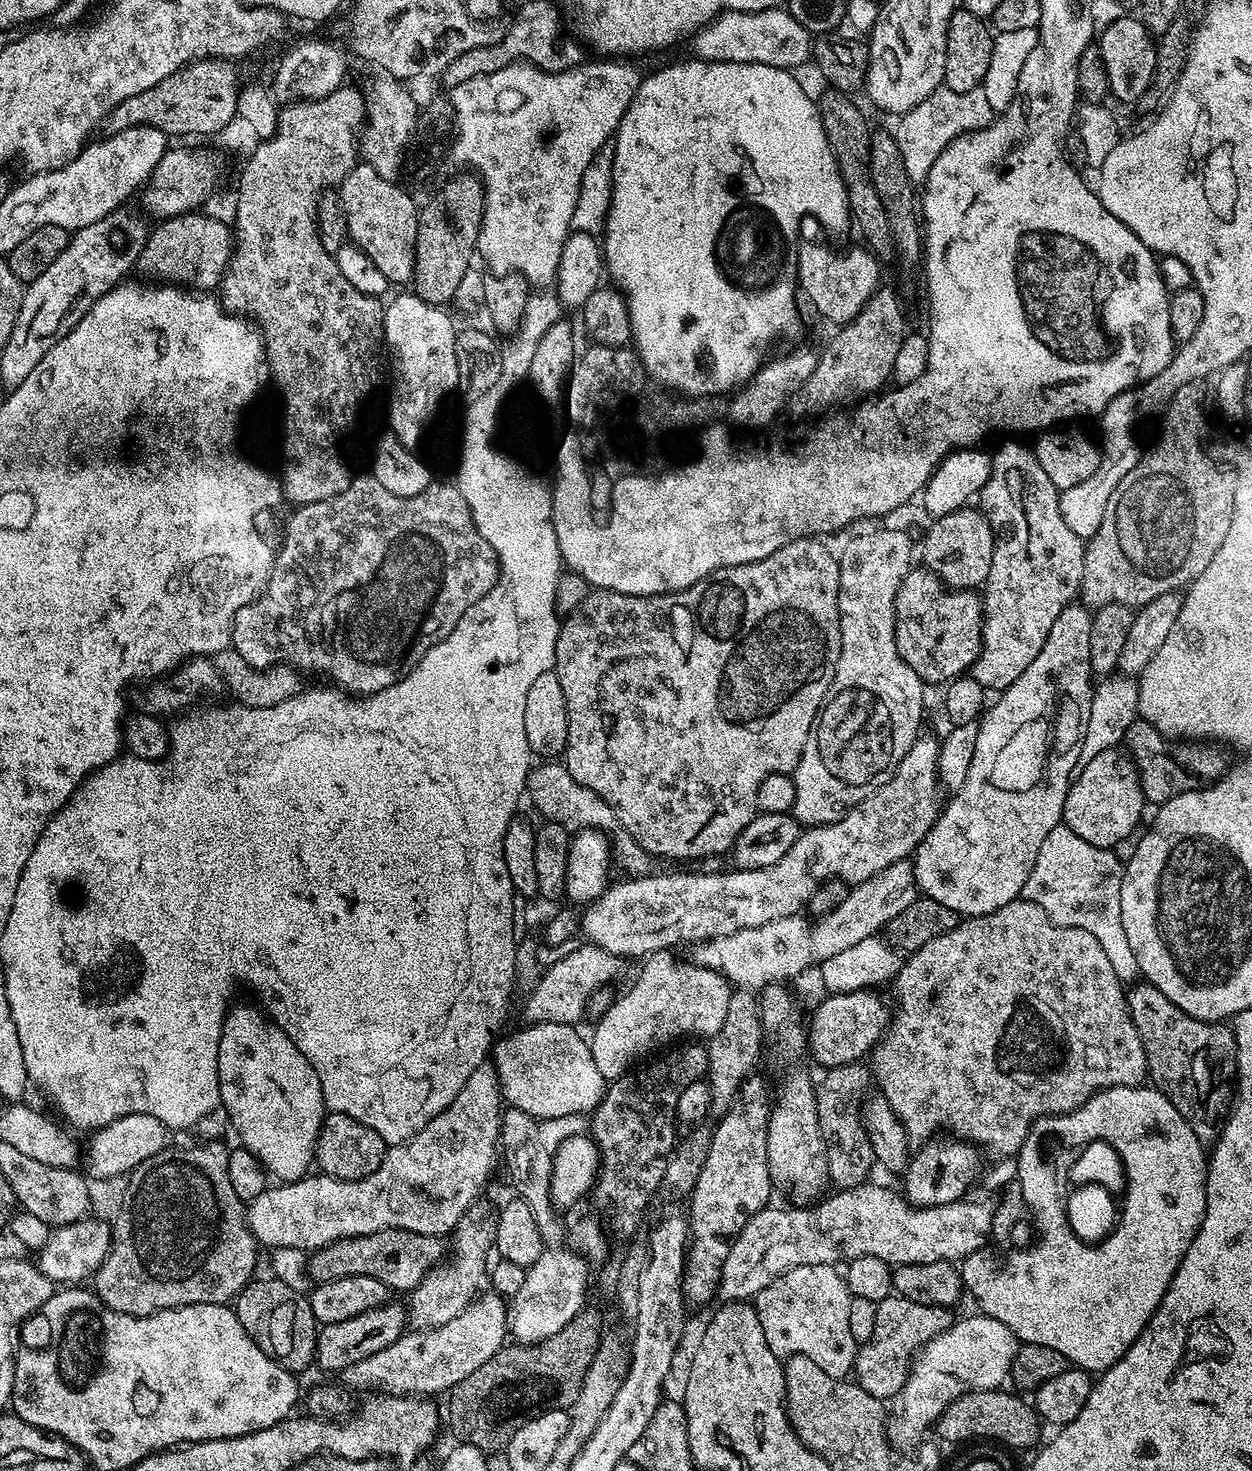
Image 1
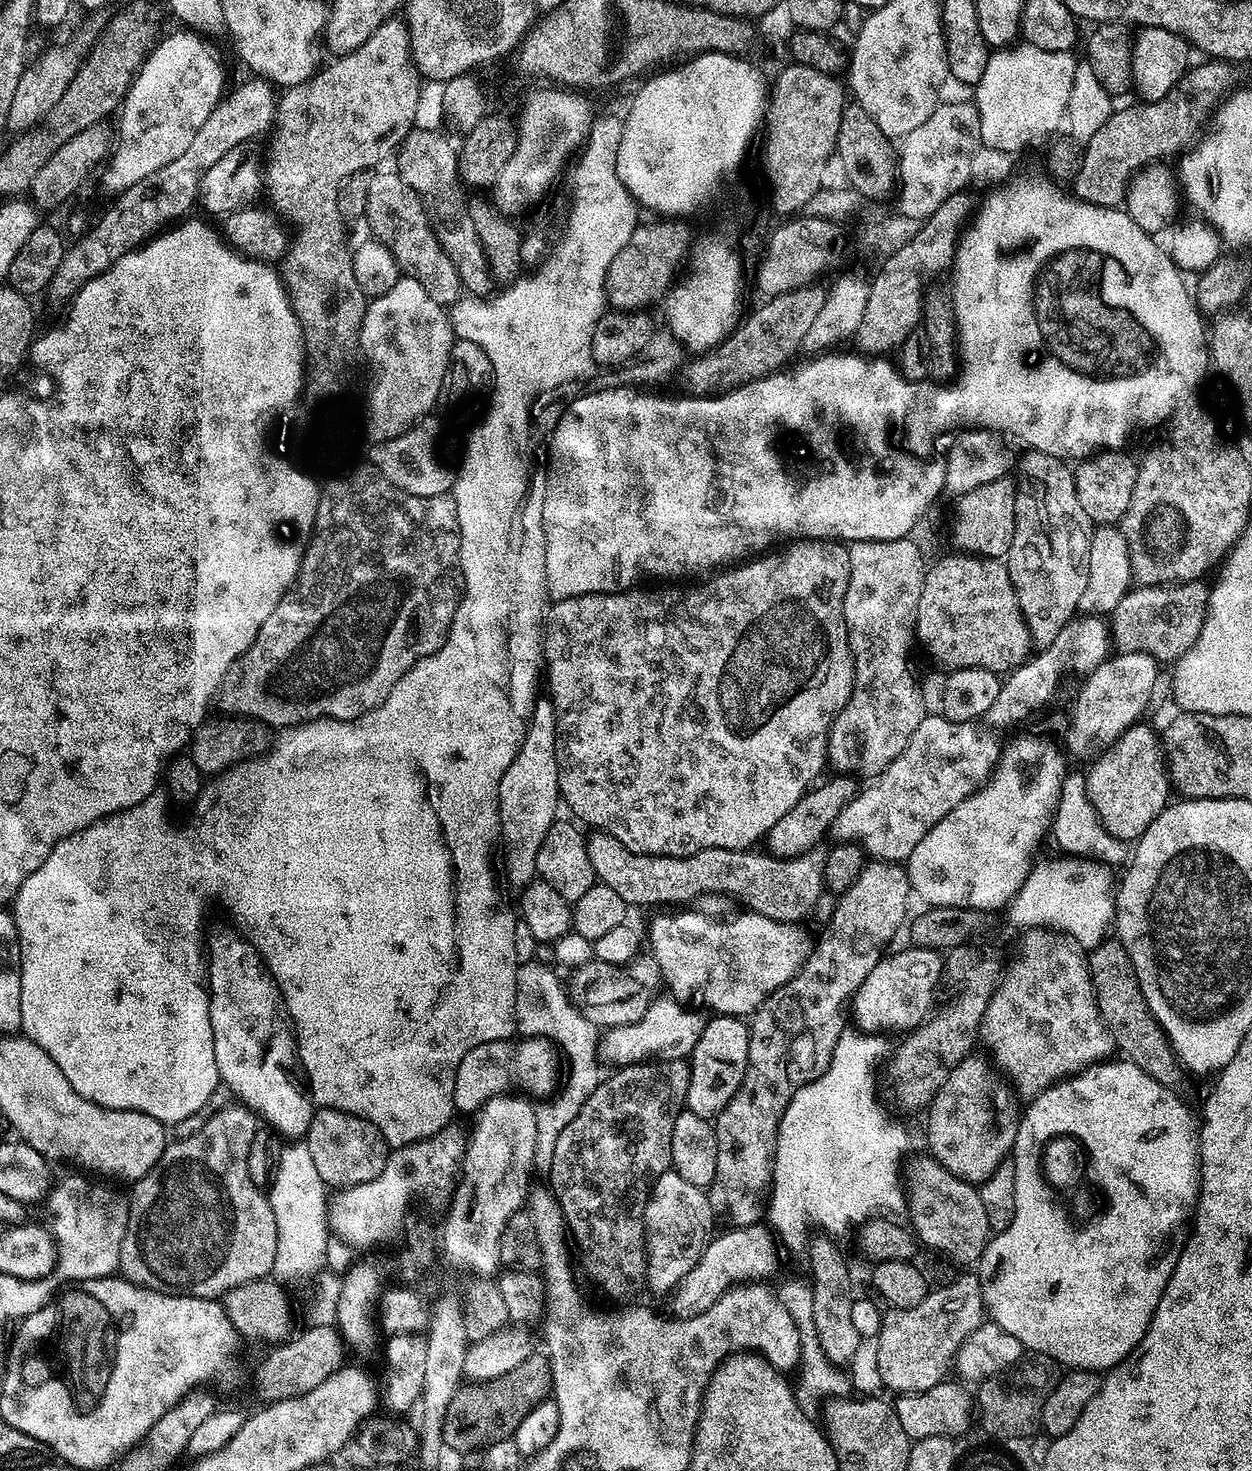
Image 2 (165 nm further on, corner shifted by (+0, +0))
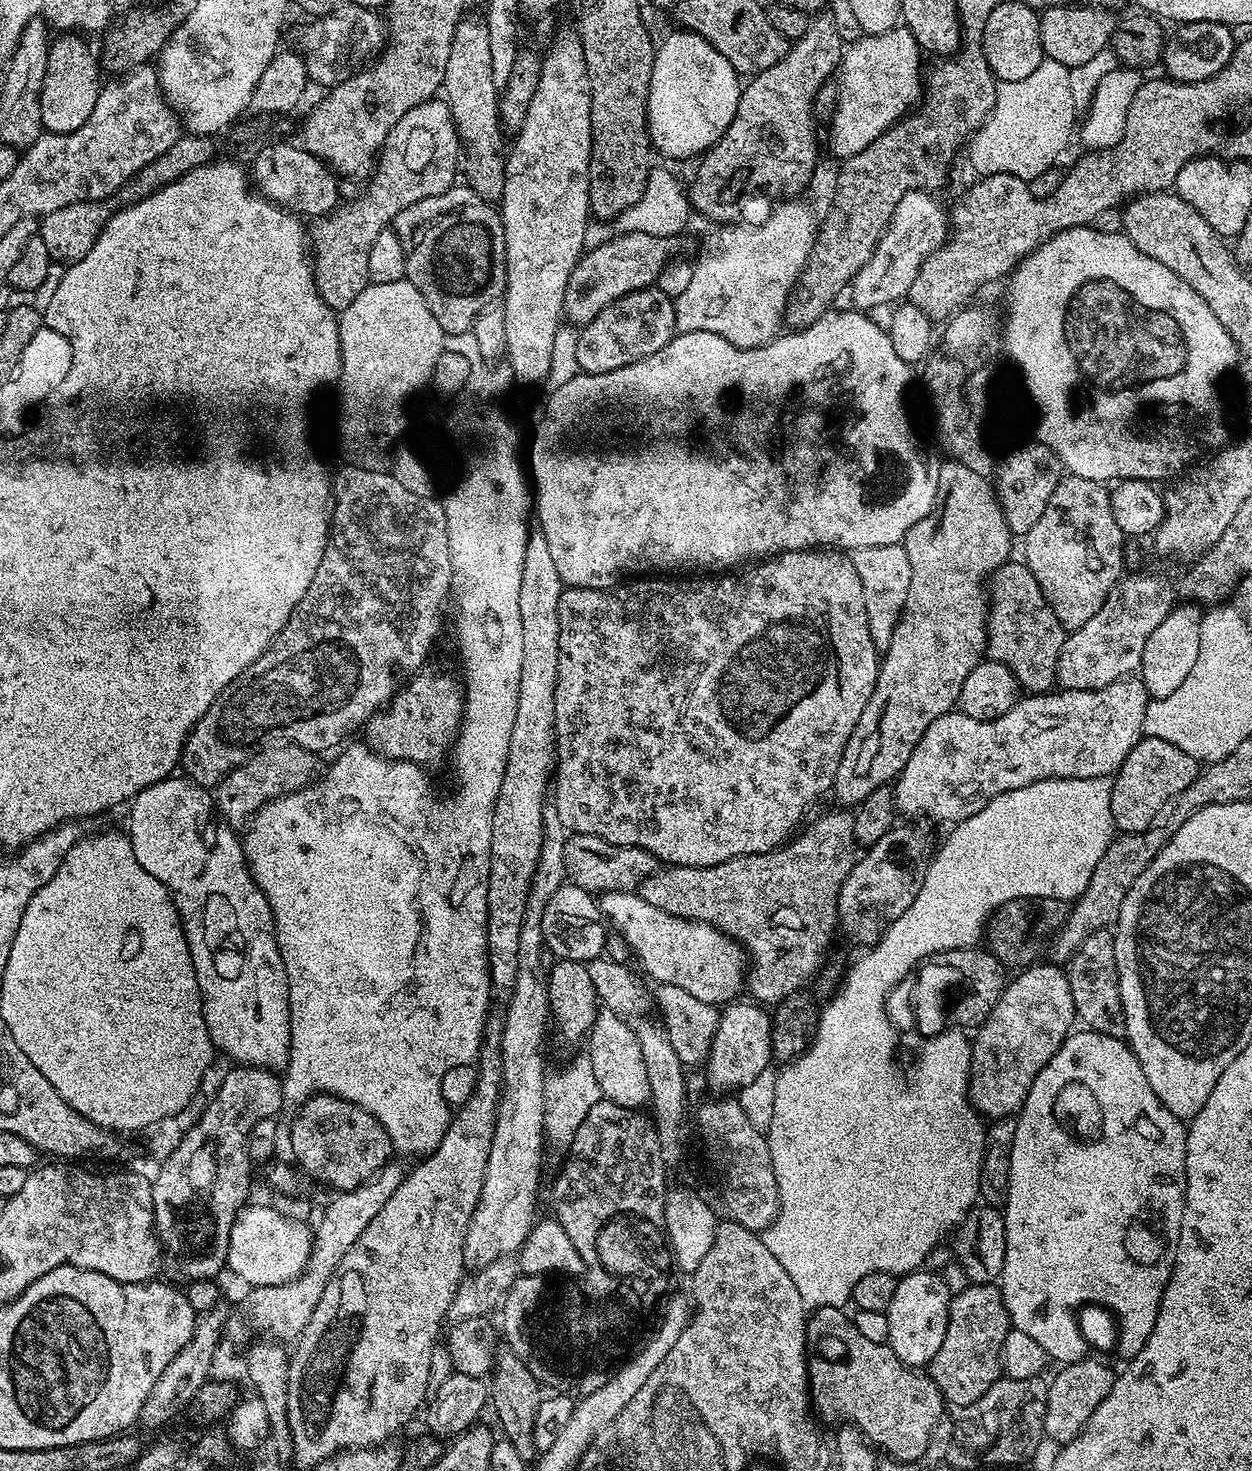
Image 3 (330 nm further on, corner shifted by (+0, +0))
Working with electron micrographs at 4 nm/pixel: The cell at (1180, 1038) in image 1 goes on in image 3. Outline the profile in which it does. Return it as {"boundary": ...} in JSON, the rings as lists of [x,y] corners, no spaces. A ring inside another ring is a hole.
{"boundary":[[[1104,928],[1090,934],[1066,961],[1066,973],[1073,994],[1076,1016],[1085,1029],[1101,1032],[1107,1036],[1125,1035],[1124,1011],[1118,986],[1118,970],[1114,958],[1115,935]]]}

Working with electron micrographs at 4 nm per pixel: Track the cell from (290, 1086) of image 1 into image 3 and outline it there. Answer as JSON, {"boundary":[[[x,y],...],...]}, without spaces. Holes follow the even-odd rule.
{"boundary":[[[176,779],[160,780],[144,788],[131,801],[132,817],[128,820],[126,835],[134,846],[134,858],[172,893],[192,955],[200,999],[204,1002],[204,1021],[213,1045],[219,1051],[221,1048],[225,1057],[233,1056],[237,1065],[265,1070],[287,1069],[292,1045],[286,999],[287,974],[278,950],[270,902],[252,877],[237,833],[218,819],[213,793],[193,780]]]}

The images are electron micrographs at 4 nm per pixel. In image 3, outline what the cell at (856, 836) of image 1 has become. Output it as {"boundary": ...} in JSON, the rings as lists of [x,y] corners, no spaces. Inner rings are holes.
{"boundary":[[[1125,678],[1118,682],[1110,682],[1110,686],[1091,688],[1091,690],[1052,690],[1047,694],[1028,694],[1016,701],[1016,705],[1006,714],[1002,714],[996,720],[975,720],[965,712],[953,710],[942,718],[930,722],[926,734],[914,746],[914,754],[910,754],[910,762],[900,771],[894,781],[894,805],[897,813],[904,818],[916,818],[912,816],[929,816],[932,820],[952,820],[959,822],[970,818],[978,810],[982,810],[998,794],[1018,790],[1022,786],[1030,786],[1035,780],[1085,780],[1086,778],[1098,778],[1099,776],[1111,777],[1122,766],[1126,755],[1137,741],[1141,739],[1145,720],[1145,710],[1150,697],[1140,678]]]}

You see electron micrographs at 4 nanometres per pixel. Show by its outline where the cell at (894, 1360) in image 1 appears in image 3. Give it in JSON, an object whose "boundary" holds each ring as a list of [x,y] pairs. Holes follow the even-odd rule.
{"boundary":[[[969,1283],[960,1293],[951,1297],[948,1305],[948,1325],[946,1338],[942,1338],[942,1346],[938,1346],[938,1354],[926,1365],[927,1375],[937,1383],[940,1378],[946,1378],[946,1368],[960,1366],[962,1352],[976,1352],[978,1338],[1006,1338],[1010,1330],[1008,1311],[1000,1290],[996,1284]]]}

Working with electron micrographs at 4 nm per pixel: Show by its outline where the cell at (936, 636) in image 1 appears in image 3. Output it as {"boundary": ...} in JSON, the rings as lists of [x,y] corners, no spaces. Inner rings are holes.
{"boundary":[[[1009,562],[990,576],[990,603],[986,617],[987,659],[1002,662],[1014,674],[1021,689],[1044,694],[1056,678],[1056,655],[1064,645],[1066,629],[1044,601],[1042,590],[1027,564]]]}

